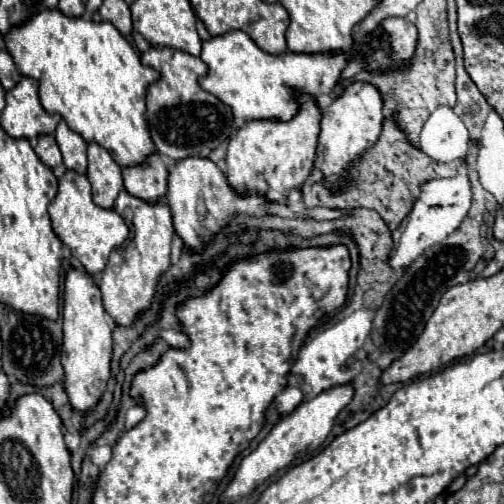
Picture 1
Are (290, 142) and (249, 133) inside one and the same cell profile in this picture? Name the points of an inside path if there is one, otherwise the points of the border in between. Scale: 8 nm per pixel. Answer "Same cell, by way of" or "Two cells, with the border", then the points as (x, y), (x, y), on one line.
Same cell, by way of (281, 137), (265, 143)

